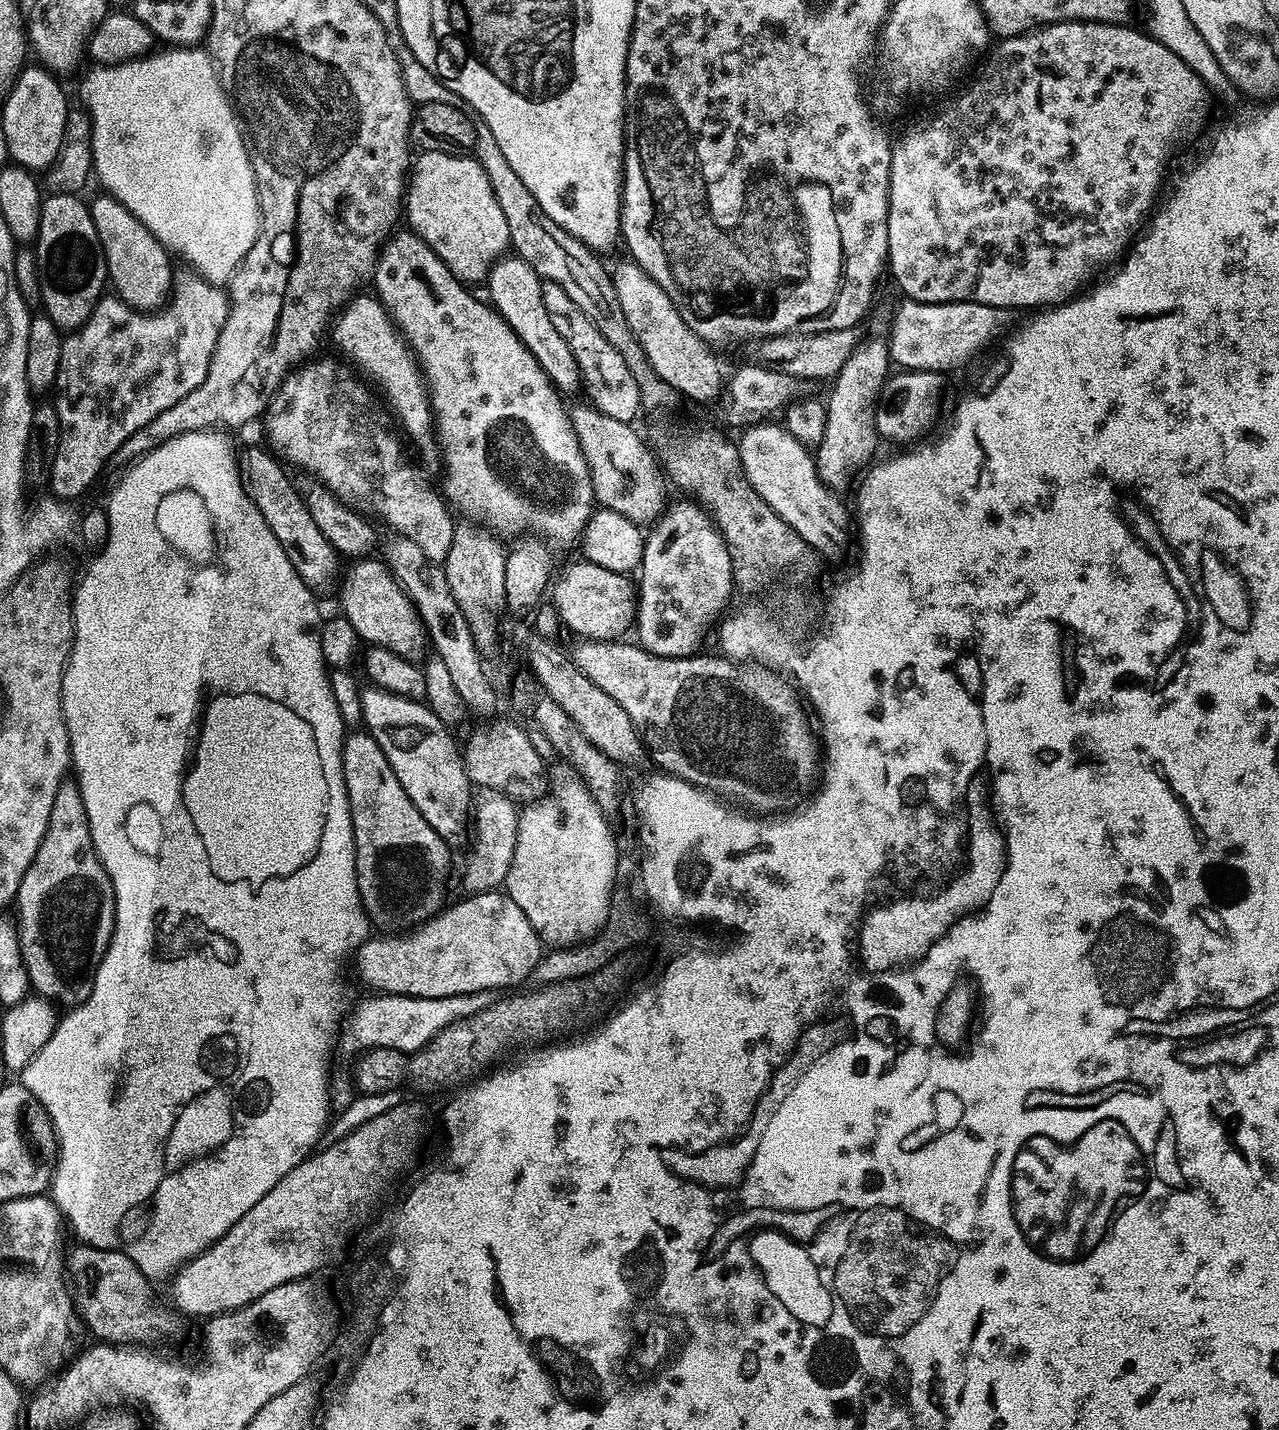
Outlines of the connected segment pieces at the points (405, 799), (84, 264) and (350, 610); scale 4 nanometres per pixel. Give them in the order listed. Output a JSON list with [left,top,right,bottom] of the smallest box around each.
[[343,730,450,934],[34,192,108,330],[341,558,429,661]]

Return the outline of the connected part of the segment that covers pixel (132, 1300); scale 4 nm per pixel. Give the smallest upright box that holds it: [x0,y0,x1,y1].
[66,1243,185,1346]

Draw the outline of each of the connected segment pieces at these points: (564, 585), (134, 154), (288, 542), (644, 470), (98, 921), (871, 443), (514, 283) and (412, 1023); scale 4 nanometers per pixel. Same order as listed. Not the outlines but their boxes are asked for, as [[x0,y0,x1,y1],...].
[[550,562,638,641],[84,46,260,286],[242,448,341,594],[570,404,670,526],[14,778,116,1006],[814,339,891,492],[486,254,581,394],[338,993,481,1058]]

